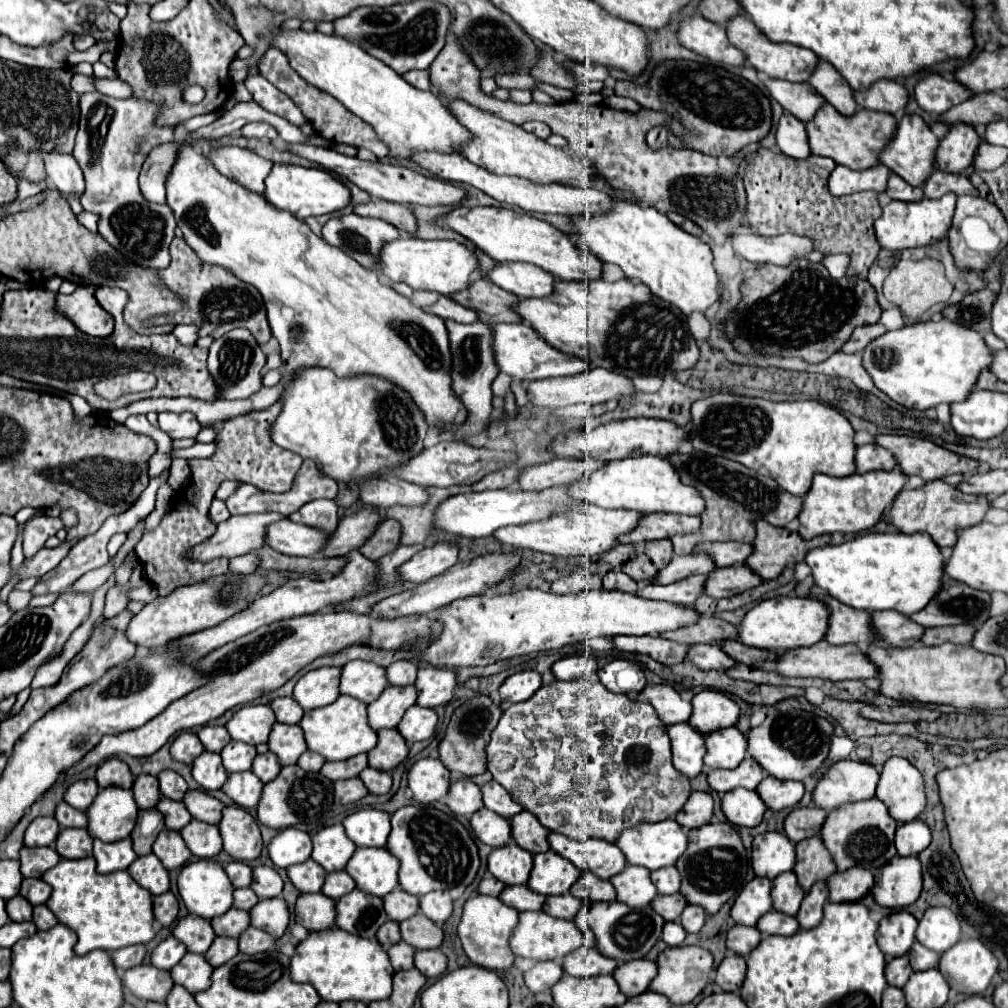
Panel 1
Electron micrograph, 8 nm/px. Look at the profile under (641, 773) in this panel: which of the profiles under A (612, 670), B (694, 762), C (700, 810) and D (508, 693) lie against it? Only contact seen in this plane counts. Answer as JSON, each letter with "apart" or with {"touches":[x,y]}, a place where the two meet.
{"A":{"touches":[613,691]},"B":{"touches":[671,756]},"C":{"touches":[683,805]},"D":{"touches":[529,697]}}

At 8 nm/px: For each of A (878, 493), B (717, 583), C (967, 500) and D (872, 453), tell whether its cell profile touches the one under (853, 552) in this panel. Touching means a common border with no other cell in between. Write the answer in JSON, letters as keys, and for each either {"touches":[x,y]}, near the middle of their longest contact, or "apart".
{"A":{"touches":[864,532]},"B":"apart","C":{"touches":[925,534]},"D":"apart"}

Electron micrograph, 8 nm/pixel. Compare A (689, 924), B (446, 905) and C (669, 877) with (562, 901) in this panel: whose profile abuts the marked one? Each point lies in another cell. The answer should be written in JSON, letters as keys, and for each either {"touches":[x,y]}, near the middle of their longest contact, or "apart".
{"A":"apart","B":"apart","C":"apart"}

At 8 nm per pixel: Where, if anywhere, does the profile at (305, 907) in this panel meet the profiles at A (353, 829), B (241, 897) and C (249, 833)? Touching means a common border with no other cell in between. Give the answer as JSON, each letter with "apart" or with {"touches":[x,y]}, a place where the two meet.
{"A":"apart","B":"apart","C":"apart"}

